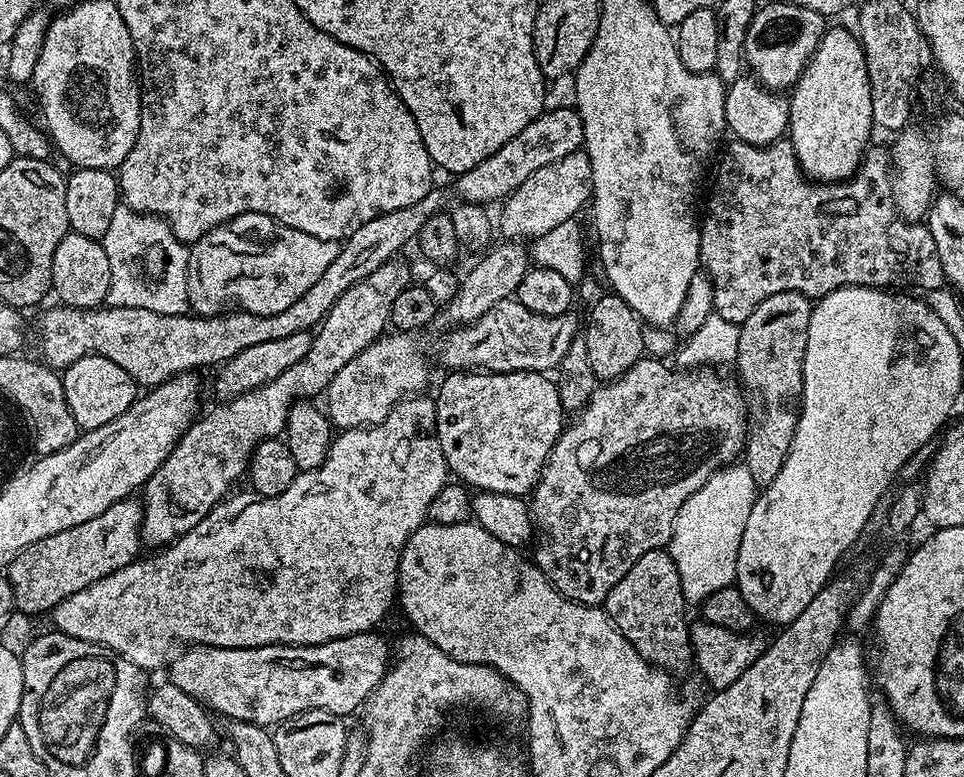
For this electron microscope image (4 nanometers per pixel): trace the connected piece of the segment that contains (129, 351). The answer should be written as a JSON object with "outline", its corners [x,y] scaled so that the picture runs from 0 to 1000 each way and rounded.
{"outline":[[[449,245],[442,250],[429,265],[421,265],[417,270],[401,273],[390,281],[384,281],[367,301],[359,305],[353,314],[353,326],[342,342],[338,342],[338,353],[305,389],[305,394],[297,394],[297,399],[288,399],[288,404],[259,404],[248,399],[238,400],[235,404],[229,404],[223,409],[213,409],[202,404],[192,404],[182,407],[180,404],[164,404],[160,399],[147,399],[146,396],[118,396],[115,394],[105,394],[102,396],[67,396],[57,394],[50,396],[41,407],[41,453],[45,467],[52,474],[65,476],[72,474],[81,461],[90,458],[105,458],[114,461],[114,466],[122,466],[131,481],[141,490],[145,497],[161,497],[183,484],[186,479],[194,476],[205,476],[210,468],[231,470],[233,466],[243,462],[251,450],[259,445],[268,445],[268,440],[284,440],[287,435],[297,435],[301,430],[309,430],[327,423],[338,409],[338,404],[376,358],[388,353],[392,342],[404,338],[407,329],[414,319],[419,319],[423,313],[430,310],[436,302],[436,296],[444,278],[450,278],[453,273],[462,266],[461,257],[454,250],[455,246]]]}

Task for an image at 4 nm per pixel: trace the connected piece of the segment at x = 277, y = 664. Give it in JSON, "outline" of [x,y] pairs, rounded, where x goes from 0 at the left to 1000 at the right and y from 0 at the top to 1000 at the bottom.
{"outline":[[[372,813],[369,817],[356,819],[353,822],[340,824],[337,828],[332,829],[279,829],[276,833],[266,834],[234,834],[234,833],[214,833],[212,830],[198,830],[191,837],[191,840],[184,847],[179,848],[177,853],[173,856],[176,869],[176,879],[180,883],[185,883],[185,888],[189,888],[193,893],[197,893],[204,902],[211,906],[215,912],[219,915],[224,914],[226,918],[234,921],[233,924],[242,927],[249,927],[255,931],[261,931],[270,936],[280,937],[299,927],[301,923],[307,921],[309,918],[321,916],[323,912],[334,912],[336,916],[346,918],[352,923],[358,923],[359,919],[369,915],[381,901],[383,893],[390,885],[392,878],[401,865],[405,857],[405,848],[402,849],[402,834],[405,839],[405,831],[400,829],[399,824],[394,821],[390,813]]]}

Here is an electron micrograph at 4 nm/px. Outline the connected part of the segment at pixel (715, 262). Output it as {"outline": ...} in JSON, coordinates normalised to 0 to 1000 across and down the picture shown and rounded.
{"outline":[[[810,178],[804,185],[798,185],[796,190],[786,190],[781,185],[775,185],[766,179],[758,181],[759,187],[751,196],[747,212],[743,216],[743,228],[739,232],[739,248],[734,252],[734,274],[729,274],[726,288],[726,338],[729,349],[733,351],[740,366],[740,394],[742,405],[753,409],[753,414],[771,417],[782,399],[799,378],[811,378],[812,376],[831,376],[839,384],[850,384],[861,378],[870,371],[916,371],[918,373],[938,373],[941,366],[947,366],[950,371],[964,373],[966,371],[978,371],[981,362],[977,337],[973,335],[973,322],[969,319],[969,306],[965,301],[962,287],[939,286],[932,277],[929,261],[925,259],[925,212],[923,196],[920,189],[901,189],[896,197],[896,206],[892,210],[892,218],[880,232],[870,234],[843,234],[834,225],[830,210],[826,202],[821,184]]]}

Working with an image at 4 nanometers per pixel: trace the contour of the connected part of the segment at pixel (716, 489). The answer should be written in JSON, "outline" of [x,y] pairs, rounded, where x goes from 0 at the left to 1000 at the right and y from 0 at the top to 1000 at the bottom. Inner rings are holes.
{"outline":[[[760,595],[746,602],[728,631],[712,641],[701,663],[695,701],[711,773],[729,775],[741,759],[760,755],[770,682],[774,682],[774,667],[778,667],[785,637],[786,629],[775,597]]]}

